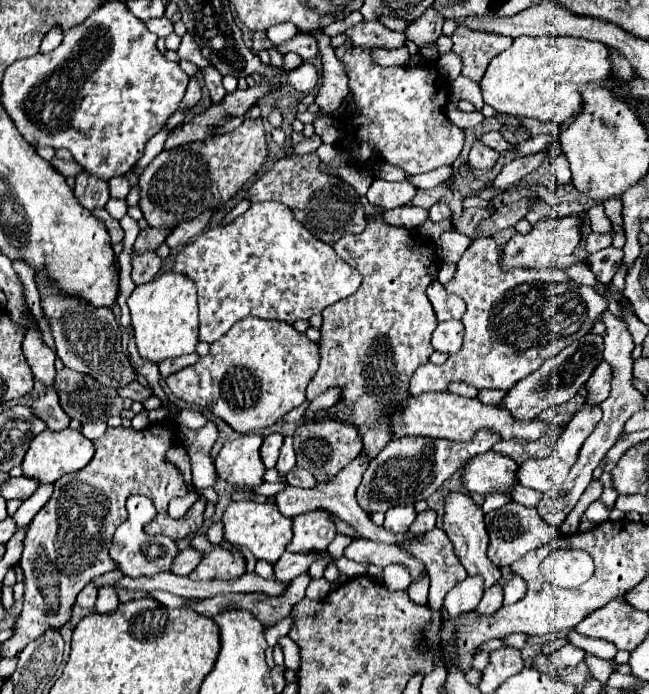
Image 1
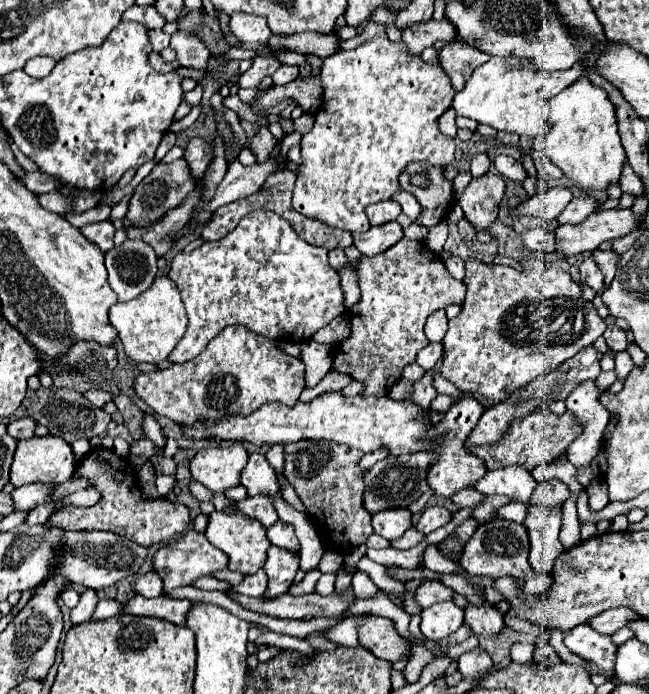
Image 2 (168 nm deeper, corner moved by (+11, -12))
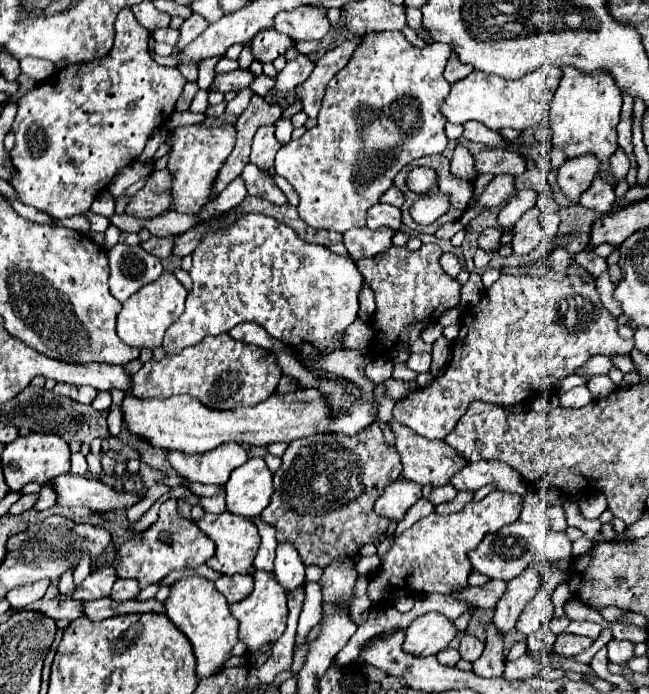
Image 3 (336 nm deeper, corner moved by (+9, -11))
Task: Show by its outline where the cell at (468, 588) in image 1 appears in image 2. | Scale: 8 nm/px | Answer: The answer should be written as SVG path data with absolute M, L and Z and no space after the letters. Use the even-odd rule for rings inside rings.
M453 600L437 602L421 612L421 632L431 640L445 638L463 624L463 614L465 610L459 608Z

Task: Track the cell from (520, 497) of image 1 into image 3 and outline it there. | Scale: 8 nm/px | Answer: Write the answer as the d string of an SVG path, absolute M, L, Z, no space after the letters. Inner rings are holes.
M443 485L443 487L435 487L435 489L431 491L429 501L431 501L433 505L439 505L439 503L447 503L447 501L451 501L455 495L457 495L455 487L451 487L451 485Z

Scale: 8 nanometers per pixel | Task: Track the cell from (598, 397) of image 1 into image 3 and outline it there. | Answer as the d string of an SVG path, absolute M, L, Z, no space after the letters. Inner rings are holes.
M583 385L583 387L575 387L563 395L559 395L559 405L561 407L585 407L587 403L591 403L591 391Z

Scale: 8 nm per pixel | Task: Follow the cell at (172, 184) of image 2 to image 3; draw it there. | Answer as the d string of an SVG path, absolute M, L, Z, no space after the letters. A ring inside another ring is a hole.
M167 169L153 171L145 187L129 201L127 213L143 219L153 219L169 209L171 203L171 173Z

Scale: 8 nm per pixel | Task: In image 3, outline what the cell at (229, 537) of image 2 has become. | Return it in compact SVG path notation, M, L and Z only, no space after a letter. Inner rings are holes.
M205 513L199 521L195 521L195 525L211 537L211 541L215 543L215 555L207 561L207 565L223 575L235 575L235 573L247 573L247 569L253 565L253 559L257 555L259 549L259 533L253 521L249 521L247 517L237 517L231 513L221 513L221 515L211 515Z

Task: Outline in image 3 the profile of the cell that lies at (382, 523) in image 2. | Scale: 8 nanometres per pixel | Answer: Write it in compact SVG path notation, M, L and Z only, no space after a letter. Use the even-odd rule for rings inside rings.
M397 479L395 483L387 485L383 489L383 495L379 495L375 501L375 513L399 521L417 499L421 499L421 485L407 479Z

